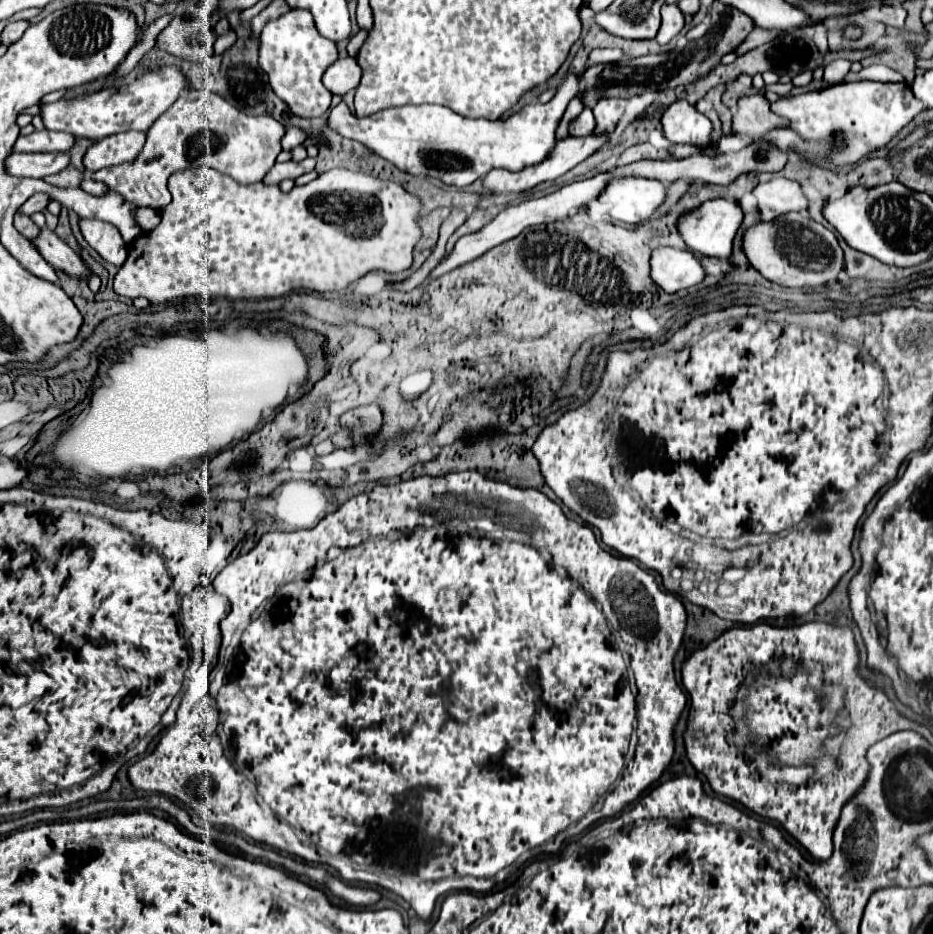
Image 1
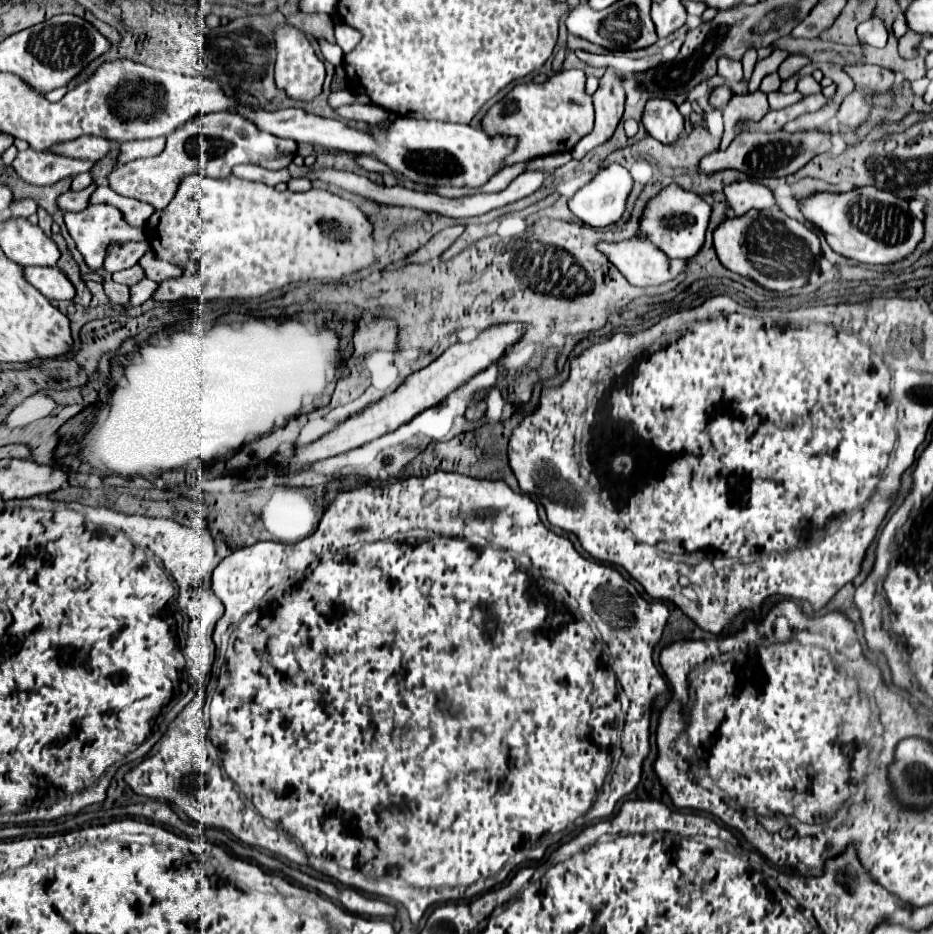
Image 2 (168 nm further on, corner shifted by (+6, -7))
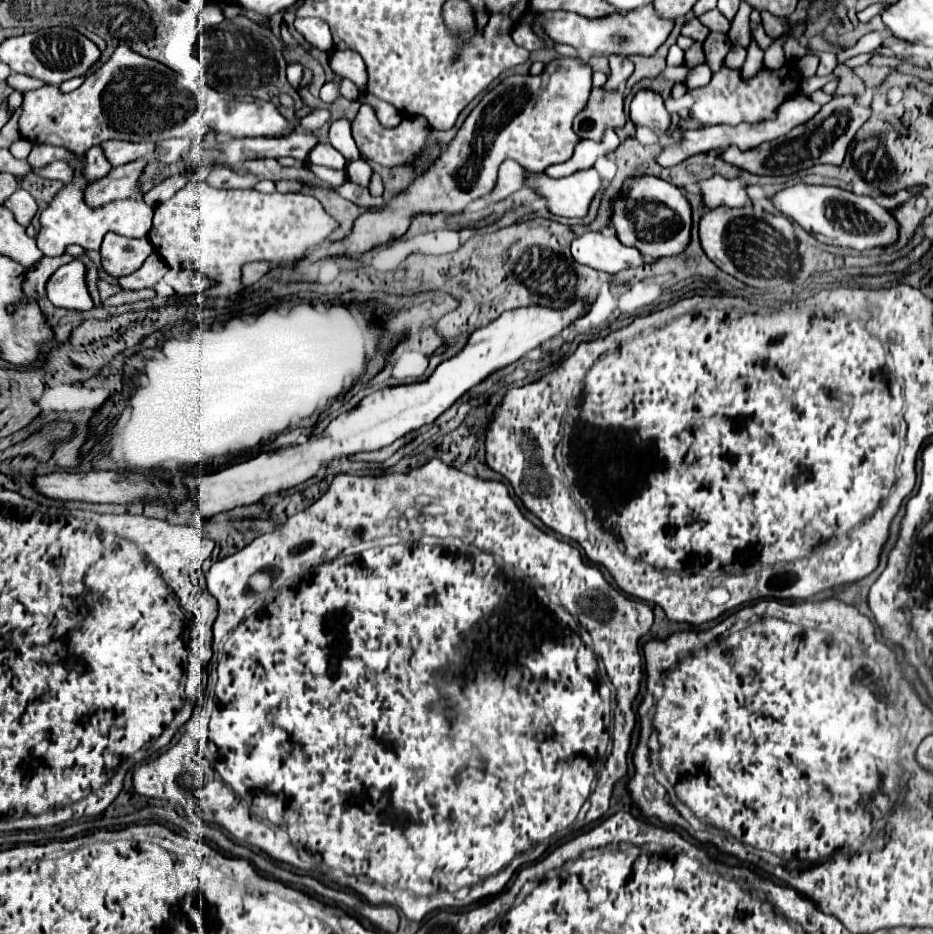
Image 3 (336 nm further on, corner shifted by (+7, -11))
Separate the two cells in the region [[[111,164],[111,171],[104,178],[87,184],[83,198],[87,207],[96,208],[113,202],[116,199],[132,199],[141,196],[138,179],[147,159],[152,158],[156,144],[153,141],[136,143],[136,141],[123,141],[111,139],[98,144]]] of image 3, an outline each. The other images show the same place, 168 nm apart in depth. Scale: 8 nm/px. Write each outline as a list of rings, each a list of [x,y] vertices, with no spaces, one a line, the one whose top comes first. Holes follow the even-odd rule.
[[[111,139],[98,144],[106,155],[111,167],[121,166],[139,159],[152,158],[156,144],[153,141],[136,143]]]
[[[139,159],[111,167],[106,177],[87,184],[83,193],[87,207],[96,208],[116,199],[132,199],[141,196],[138,179],[146,162],[147,159]]]

